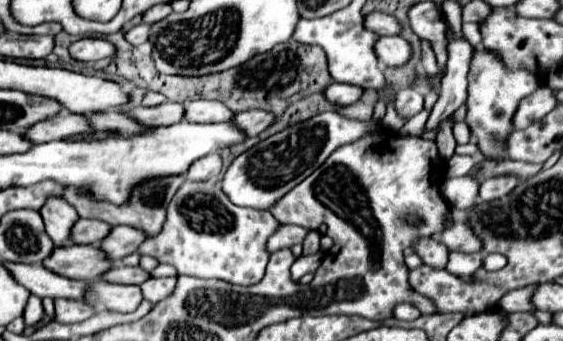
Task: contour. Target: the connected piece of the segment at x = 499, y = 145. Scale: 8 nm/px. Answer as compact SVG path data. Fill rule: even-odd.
M476 50L468 74L468 102L466 102L466 124L472 136L476 136L478 150L484 158L508 158L508 134L512 132L512 118L522 98L532 94L540 82L528 70L508 70L494 52Z

